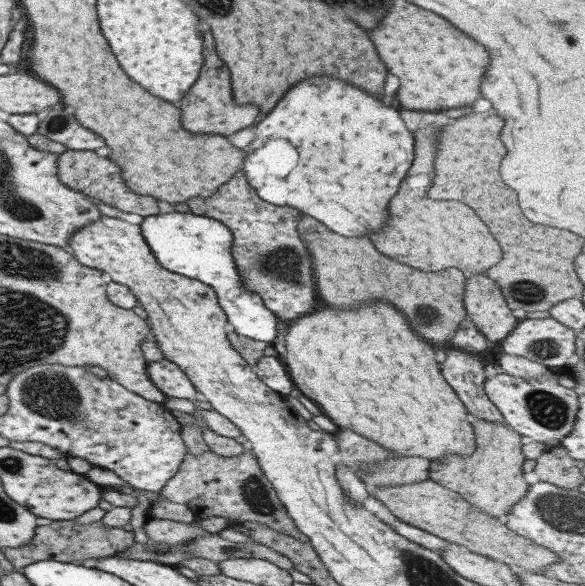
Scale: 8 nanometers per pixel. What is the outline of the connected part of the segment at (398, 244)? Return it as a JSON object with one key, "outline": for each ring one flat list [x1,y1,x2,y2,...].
{"outline":[[434,128,418,130,416,160,414,160,406,180,402,180,400,194,396,194,390,200,390,224,387,224,386,228,381,228,382,232,380,230,378,230,378,234,374,232,372,244,376,246,378,252,386,254,388,258,398,258,398,262,424,272,442,271,446,268,458,268,467,275,486,272,488,268,496,266,502,260,502,250,500,250,498,242,492,238,492,234,488,232,486,224,466,204,446,204,446,200,440,202,440,200,426,198,426,190,430,188,432,178,434,178,434,152,436,152,434,150,434,138,436,138,434,134,436,134]]}

